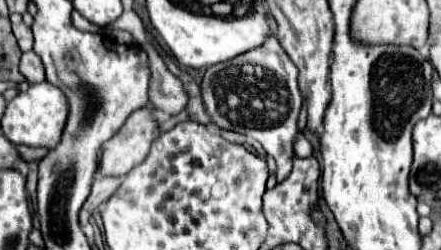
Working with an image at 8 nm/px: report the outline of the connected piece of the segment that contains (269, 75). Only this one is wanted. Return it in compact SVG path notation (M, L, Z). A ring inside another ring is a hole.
M270 37L266 45L236 57L234 61L224 61L206 69L202 79L202 99L204 107L220 129L236 131L242 135L254 137L264 151L274 157L278 171L278 181L286 179L292 171L294 155L294 139L300 133L298 115L302 107L302 97L298 89L298 69L286 51L280 49L276 37Z

